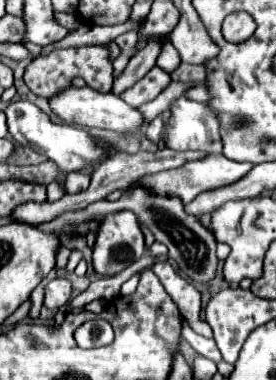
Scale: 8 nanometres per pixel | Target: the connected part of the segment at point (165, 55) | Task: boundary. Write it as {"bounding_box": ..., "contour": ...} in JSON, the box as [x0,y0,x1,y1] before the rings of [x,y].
{"bounding_box":[159,38,181,74],"contour":[[[159,38],[159,40],[161,40],[161,44],[163,44],[161,54],[159,54],[159,68],[163,68],[165,72],[171,74],[171,72],[181,64],[179,54],[175,52],[175,46],[173,46],[169,40],[163,40],[163,38]]]}

